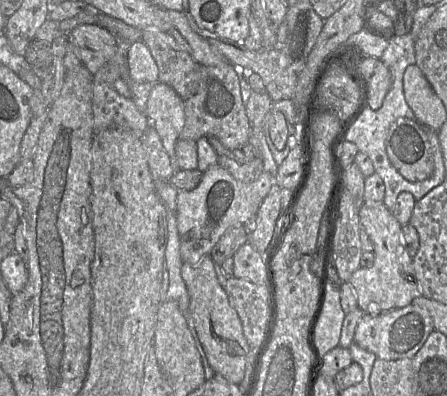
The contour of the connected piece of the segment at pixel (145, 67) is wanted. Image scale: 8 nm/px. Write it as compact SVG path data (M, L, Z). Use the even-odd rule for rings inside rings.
M143 40L126 46L128 77L140 83L159 83L159 70Z

